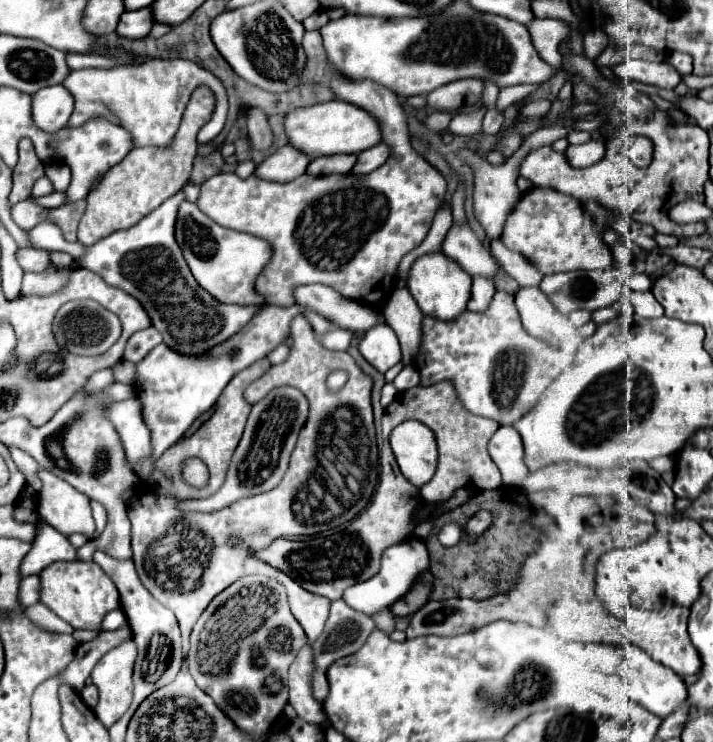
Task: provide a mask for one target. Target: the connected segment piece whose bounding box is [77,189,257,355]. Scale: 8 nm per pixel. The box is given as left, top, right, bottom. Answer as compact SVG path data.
M179 189L177 195L169 197L159 209L143 217L137 225L117 231L89 247L85 257L77 259L77 263L99 273L105 283L133 295L147 311L151 325L163 335L163 343L167 347L181 355L201 355L239 333L255 315L257 307L223 305L193 279L181 247L175 241L175 221L183 201L185 193Z

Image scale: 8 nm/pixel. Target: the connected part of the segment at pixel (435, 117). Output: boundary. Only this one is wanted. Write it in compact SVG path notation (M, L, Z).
M434 113L424 121L424 125L427 129L439 133L448 128L452 118L453 115L448 113Z

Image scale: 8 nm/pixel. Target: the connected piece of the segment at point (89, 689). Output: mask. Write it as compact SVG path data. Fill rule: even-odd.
M86 685L80 692L80 696L83 702L91 707L91 709L93 709L93 707L97 705L97 701L99 701L99 693L97 693L97 687L95 687L95 685Z

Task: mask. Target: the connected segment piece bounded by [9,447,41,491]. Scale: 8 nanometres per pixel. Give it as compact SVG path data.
M9 447L9 451L11 451L11 457L13 457L15 465L25 475L28 485L36 491L40 490L41 481L37 477L39 465L37 465L25 451L21 451L21 449L17 449L17 447Z

